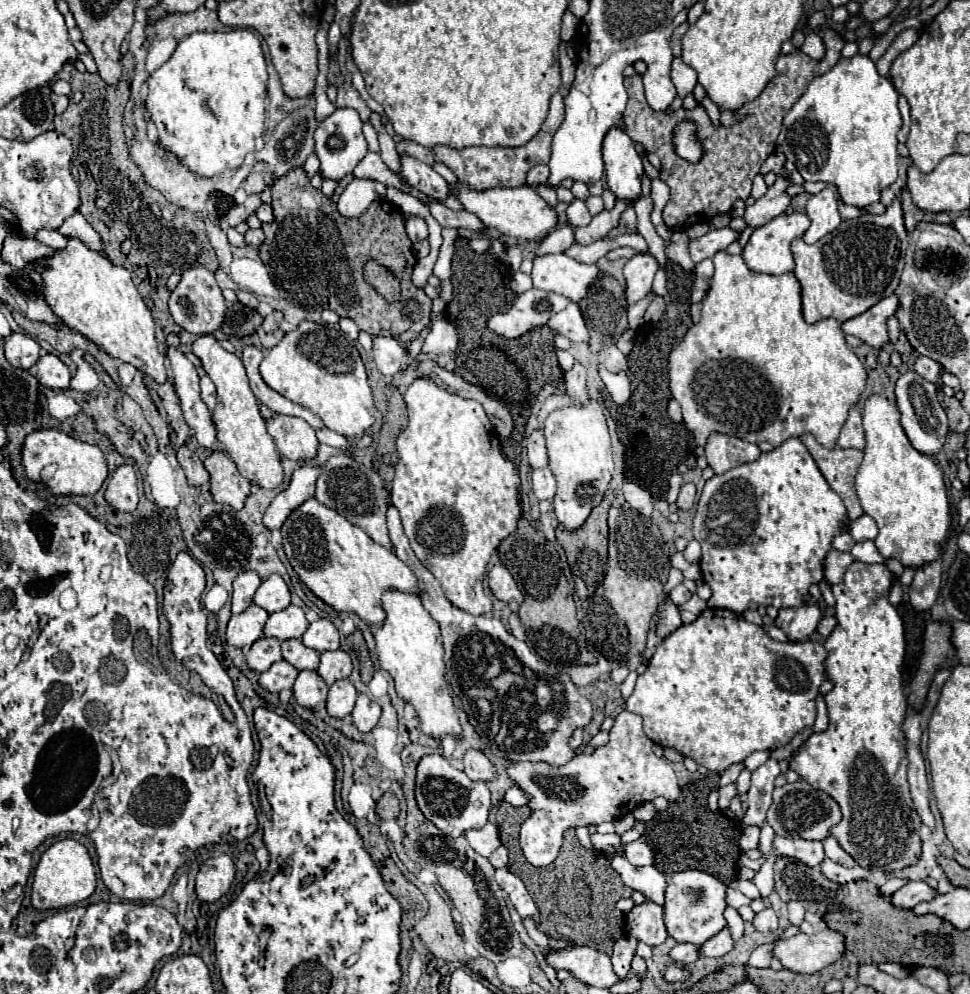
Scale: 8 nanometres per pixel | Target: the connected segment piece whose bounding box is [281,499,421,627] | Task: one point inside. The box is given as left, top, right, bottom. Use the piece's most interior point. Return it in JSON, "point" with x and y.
{"point":[342,565]}

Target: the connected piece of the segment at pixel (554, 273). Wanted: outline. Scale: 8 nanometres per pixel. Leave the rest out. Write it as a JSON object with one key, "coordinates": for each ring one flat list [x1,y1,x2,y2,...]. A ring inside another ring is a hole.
{"coordinates":[[549,253,535,257,535,265,531,271,533,287,543,291,553,291,569,297,573,303,587,295,587,287,595,283,599,275,597,265,583,265,565,253]]}

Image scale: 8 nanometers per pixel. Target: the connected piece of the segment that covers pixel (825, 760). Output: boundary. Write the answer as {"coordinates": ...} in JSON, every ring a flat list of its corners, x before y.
{"coordinates":[[853,561,845,573,843,583,833,585,837,627,823,643,829,657,825,663,827,677,835,687,825,695,829,709,829,727,823,733,813,733,799,749,795,749,789,769,799,773,811,787,825,791,841,807,841,821,831,827,831,835,839,841,845,853,863,869,881,869,895,873,909,865,915,865,921,857,919,827,921,819,913,809,907,783,907,749,901,723,905,721,907,701,903,695,901,665,905,657,903,621,897,609,889,603,887,595,893,585,893,573,885,565,867,565]]}

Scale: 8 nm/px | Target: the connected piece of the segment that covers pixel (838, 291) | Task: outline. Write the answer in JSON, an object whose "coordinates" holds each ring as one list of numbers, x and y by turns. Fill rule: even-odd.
{"coordinates":[[897,199,887,207,885,215,861,215,857,219,841,221,835,231,813,245,807,245,803,239,793,239,793,273,801,285,803,319,815,323,825,317,835,317,843,323,889,297,899,285,905,249,907,229]]}

